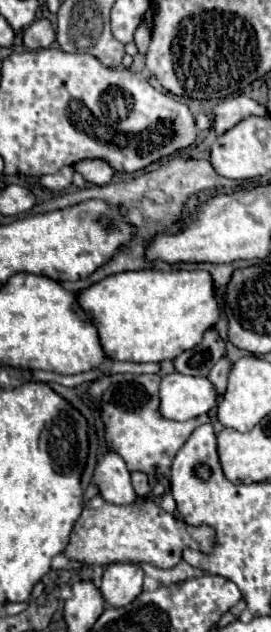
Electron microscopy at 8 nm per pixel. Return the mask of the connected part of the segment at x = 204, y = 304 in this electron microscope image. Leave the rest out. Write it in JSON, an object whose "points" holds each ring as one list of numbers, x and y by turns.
{"points":[[123,271,117,275,109,275,103,281,83,289,77,295,77,303,97,327,105,357,111,361,161,363,165,359,175,359,183,351,193,349,193,345,201,341,205,329,211,329,219,319,219,307,213,299,213,281,207,271]]}

